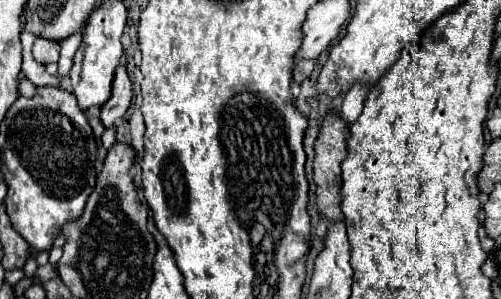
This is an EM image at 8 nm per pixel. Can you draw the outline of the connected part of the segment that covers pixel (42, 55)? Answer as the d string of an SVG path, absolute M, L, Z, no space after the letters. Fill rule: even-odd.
M36 39L34 41L34 47L32 47L32 57L36 61L58 61L58 51L60 47L52 41L46 41L46 39Z

